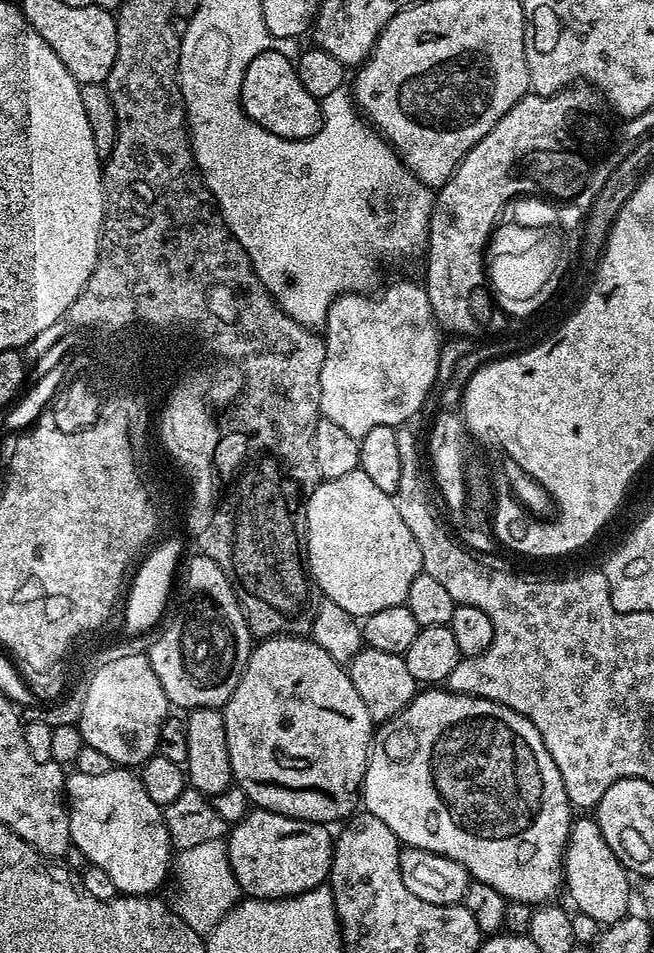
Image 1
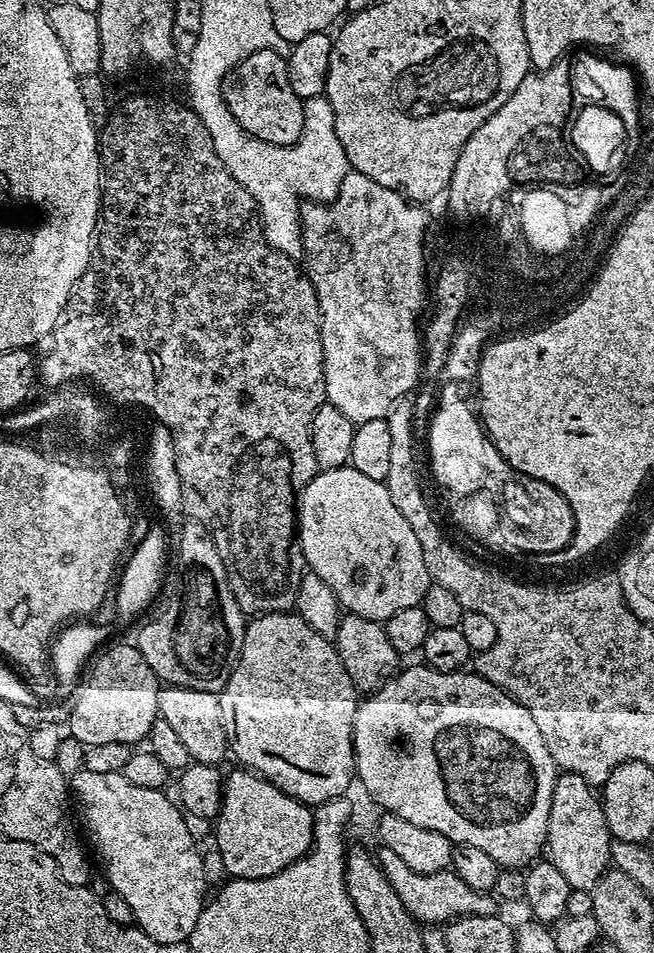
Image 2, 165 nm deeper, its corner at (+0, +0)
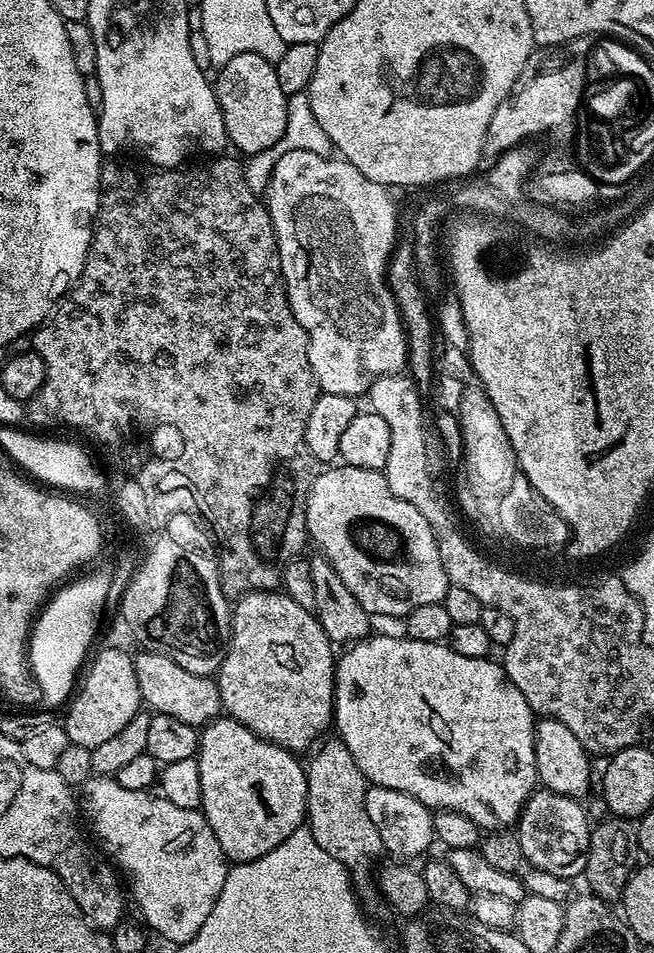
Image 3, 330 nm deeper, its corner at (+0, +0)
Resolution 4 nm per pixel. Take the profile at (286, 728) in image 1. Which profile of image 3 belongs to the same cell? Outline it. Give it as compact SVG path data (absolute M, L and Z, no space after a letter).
M273 590L270 592L246 592L235 601L231 613L232 637L228 639L228 653L226 654L226 658L222 662L222 666L218 673L220 702L223 711L231 716L233 720L242 722L242 726L246 726L251 732L261 736L263 740L269 740L272 744L282 746L293 754L301 754L300 752L304 751L307 753L309 749L311 749L313 745L325 735L323 732L326 731L327 728L330 728L330 725L334 720L337 657L334 655L334 652L332 656L332 651L334 651L332 641L328 639L326 630L322 630L322 626L316 621L315 615L313 615L309 609L298 606L298 602L294 602L294 598L284 595L283 591L280 590Z

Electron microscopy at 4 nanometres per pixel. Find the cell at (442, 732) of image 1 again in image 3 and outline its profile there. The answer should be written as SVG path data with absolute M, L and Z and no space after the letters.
M369 634L339 653L336 662L334 728L369 785L402 790L426 807L466 814L481 830L508 830L538 788L532 707L510 682L503 663L465 658L444 642L418 642L409 636Z

